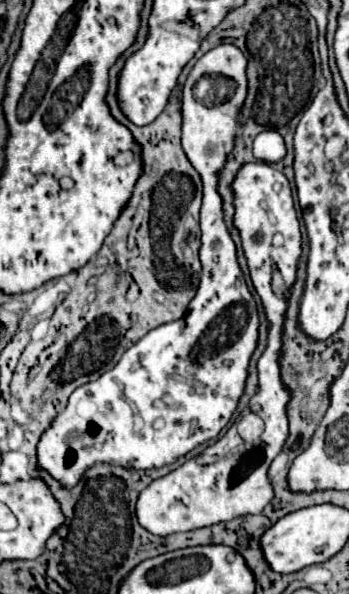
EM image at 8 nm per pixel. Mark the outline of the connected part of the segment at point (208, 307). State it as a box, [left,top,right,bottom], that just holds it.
[37,45,259,487]

